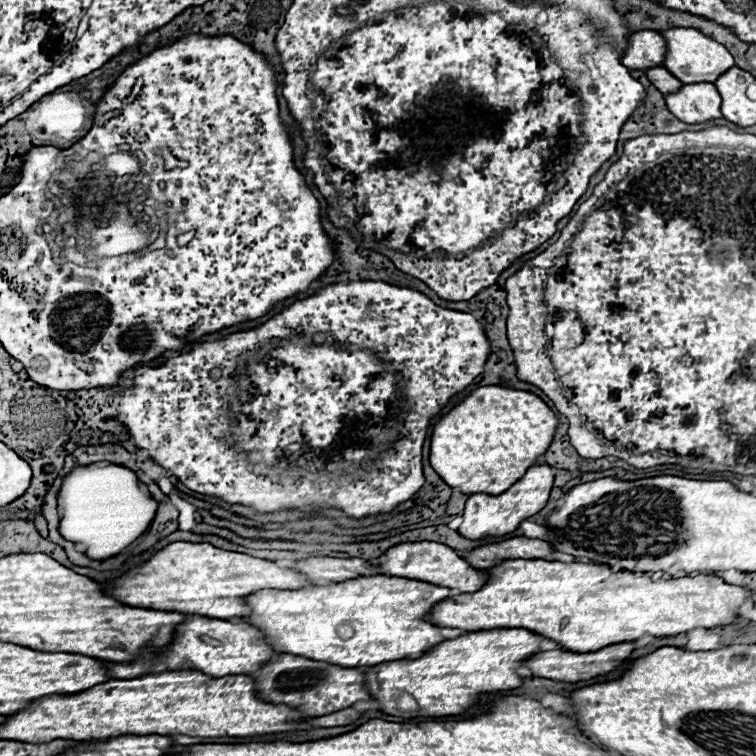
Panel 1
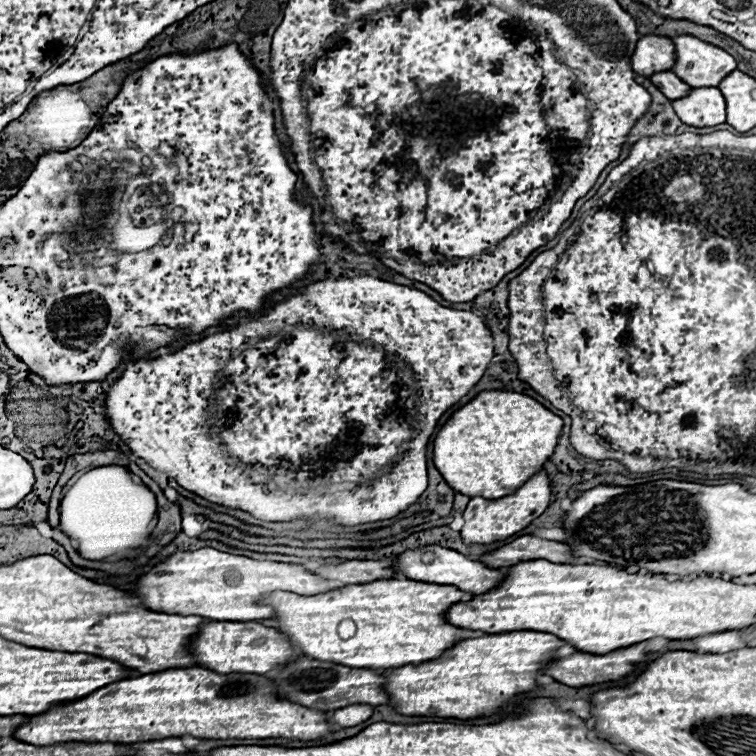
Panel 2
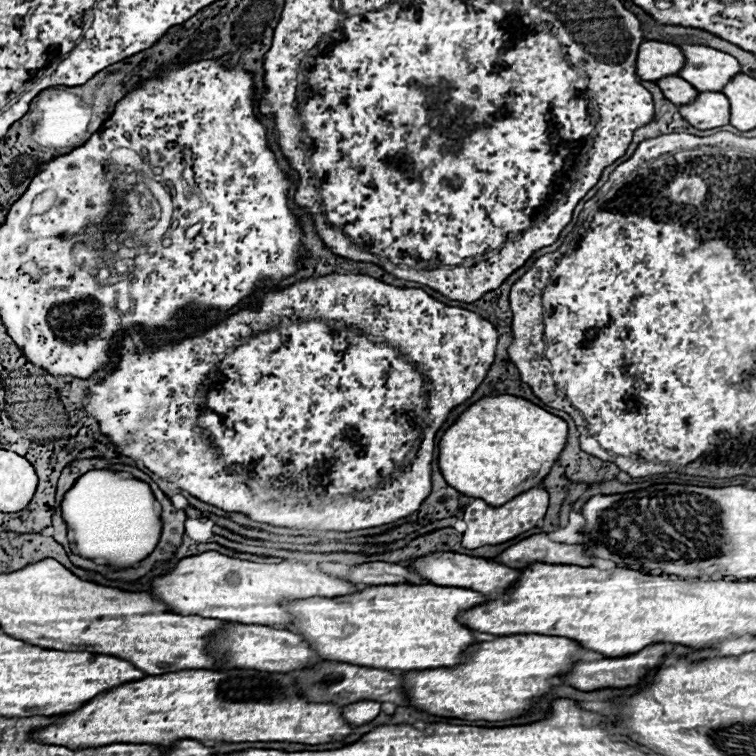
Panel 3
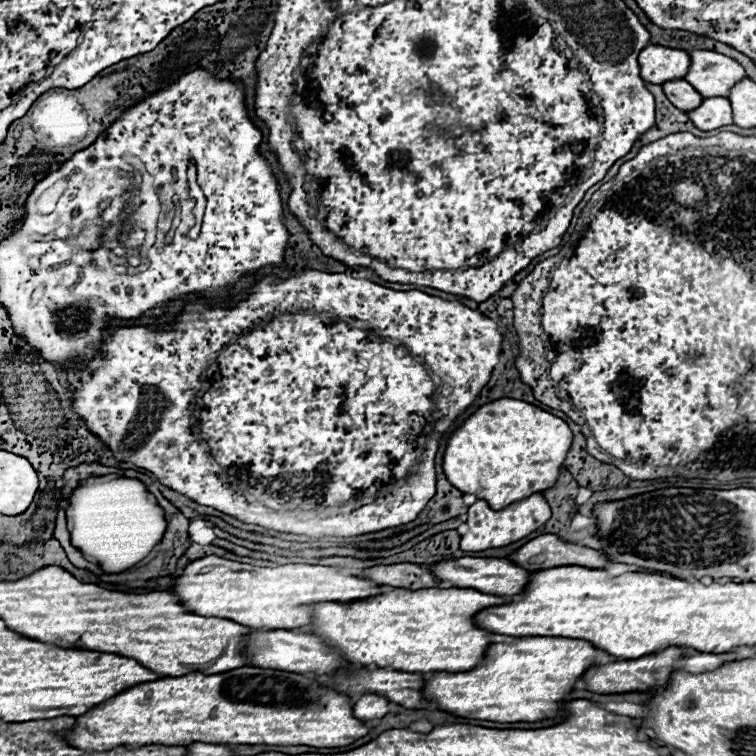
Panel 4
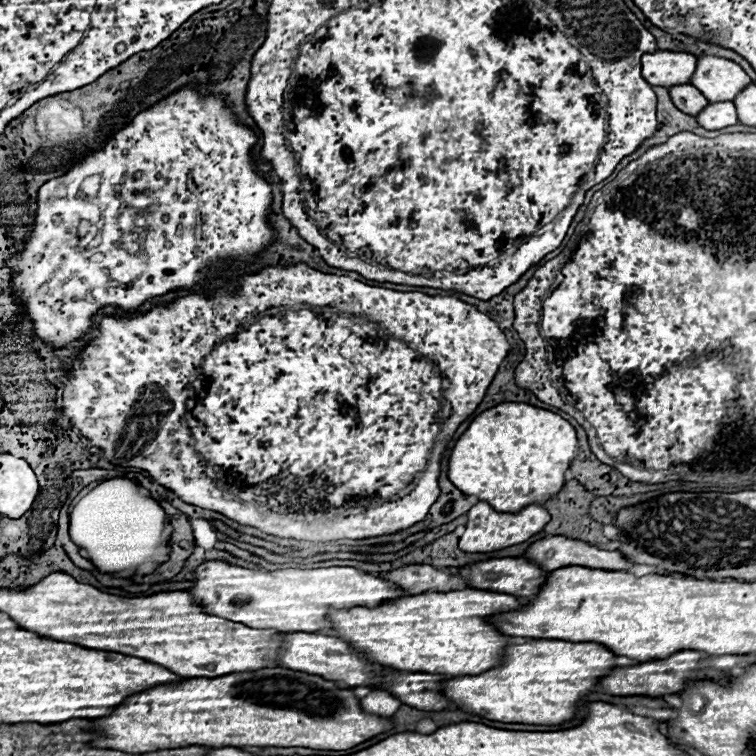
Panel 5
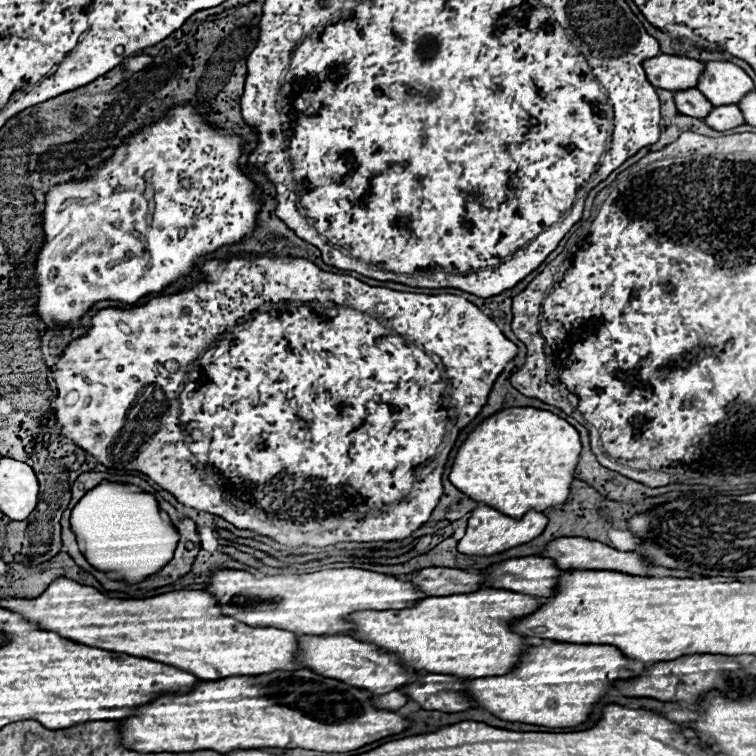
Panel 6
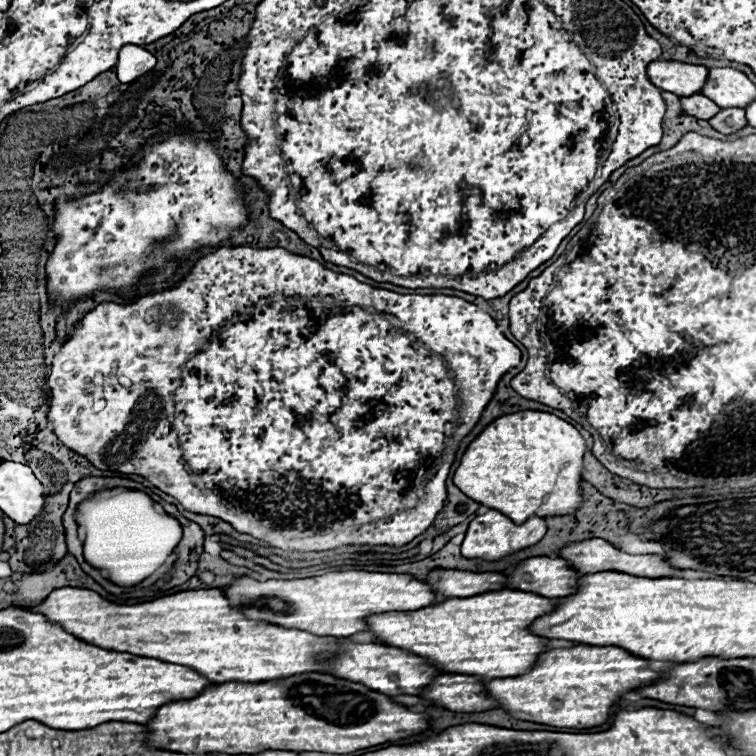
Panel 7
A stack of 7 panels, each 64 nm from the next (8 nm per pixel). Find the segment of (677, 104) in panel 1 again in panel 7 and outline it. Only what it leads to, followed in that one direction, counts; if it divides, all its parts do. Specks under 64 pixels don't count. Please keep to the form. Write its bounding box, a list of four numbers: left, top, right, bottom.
[708,108,748,134]

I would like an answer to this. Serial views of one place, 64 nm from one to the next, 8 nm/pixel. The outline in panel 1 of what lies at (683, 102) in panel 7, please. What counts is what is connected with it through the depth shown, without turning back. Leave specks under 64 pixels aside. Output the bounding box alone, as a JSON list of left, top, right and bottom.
[646,66,680,94]

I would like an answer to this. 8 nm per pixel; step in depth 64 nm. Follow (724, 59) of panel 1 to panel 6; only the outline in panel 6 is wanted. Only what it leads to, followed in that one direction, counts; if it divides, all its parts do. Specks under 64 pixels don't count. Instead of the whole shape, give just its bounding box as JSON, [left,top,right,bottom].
[696,62,754,106]

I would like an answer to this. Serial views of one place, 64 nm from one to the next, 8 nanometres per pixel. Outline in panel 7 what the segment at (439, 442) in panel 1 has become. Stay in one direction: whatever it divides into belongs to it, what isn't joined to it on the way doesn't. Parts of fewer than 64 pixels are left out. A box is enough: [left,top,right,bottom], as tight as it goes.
[452,410,586,522]

